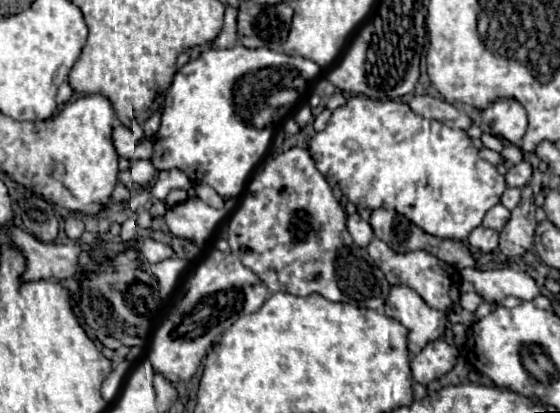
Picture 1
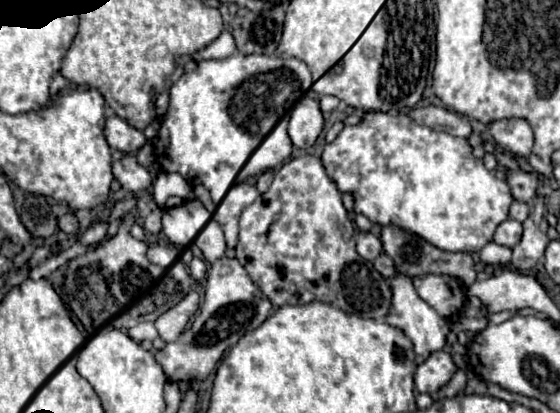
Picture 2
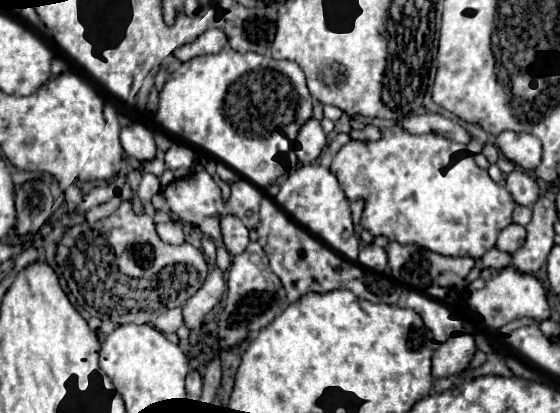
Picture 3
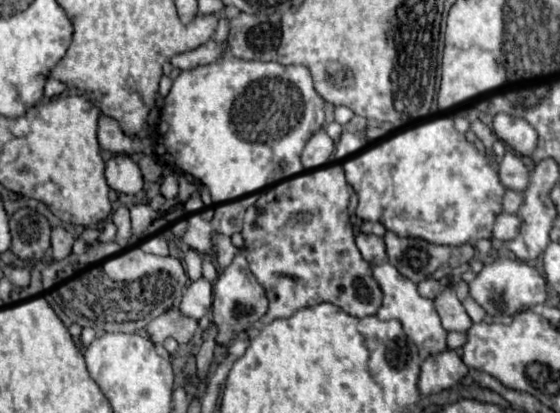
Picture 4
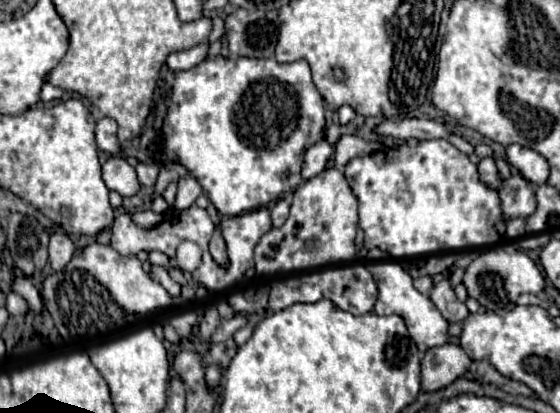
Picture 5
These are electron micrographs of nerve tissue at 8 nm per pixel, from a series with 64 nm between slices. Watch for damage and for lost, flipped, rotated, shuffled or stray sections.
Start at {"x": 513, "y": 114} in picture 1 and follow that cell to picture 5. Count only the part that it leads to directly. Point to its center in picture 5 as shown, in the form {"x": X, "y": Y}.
{"x": 532, "y": 165}

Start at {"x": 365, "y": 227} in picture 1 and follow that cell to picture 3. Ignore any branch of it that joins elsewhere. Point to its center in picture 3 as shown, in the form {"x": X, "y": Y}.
{"x": 375, "y": 260}

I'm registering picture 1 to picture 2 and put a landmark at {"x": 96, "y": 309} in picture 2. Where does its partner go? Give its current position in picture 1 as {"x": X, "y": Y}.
{"x": 101, "y": 318}

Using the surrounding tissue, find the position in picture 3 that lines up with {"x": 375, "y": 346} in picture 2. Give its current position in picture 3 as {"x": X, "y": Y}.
{"x": 392, "y": 330}

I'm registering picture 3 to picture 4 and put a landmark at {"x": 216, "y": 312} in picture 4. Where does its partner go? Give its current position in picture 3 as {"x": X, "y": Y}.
{"x": 233, "y": 301}

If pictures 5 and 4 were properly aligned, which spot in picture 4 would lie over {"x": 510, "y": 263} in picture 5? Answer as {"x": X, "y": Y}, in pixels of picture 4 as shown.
{"x": 511, "y": 272}

